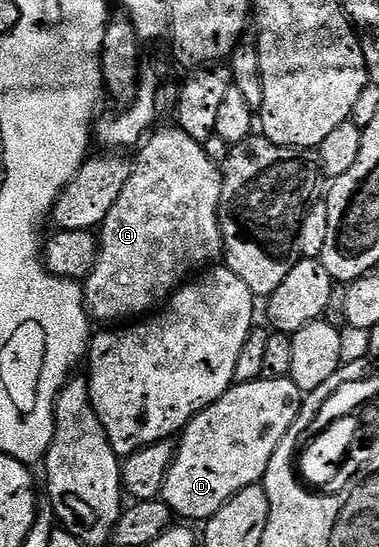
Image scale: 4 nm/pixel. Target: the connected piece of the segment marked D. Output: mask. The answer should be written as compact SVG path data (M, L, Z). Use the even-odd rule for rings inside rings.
M257 378L254 382L239 382L231 385L229 388L222 391L221 394L215 398L214 402L206 410L201 410L189 424L186 425L185 430L182 431L180 437L176 442L176 449L174 451L174 463L170 465L168 476L164 480L164 488L162 489L160 498L168 504L171 515L180 517L182 520L190 520L186 518L195 518L198 524L205 523L206 519L216 516L216 512L220 512L220 508L224 508L224 504L228 504L228 500L232 500L232 496L236 496L236 492L240 492L249 486L259 485L270 473L270 461L272 456L278 453L278 446L284 440L284 436L288 432L288 428L292 428L292 420L296 420L296 416L302 407L302 399L304 391L296 388L296 384L292 379L281 378L280 380L272 380L271 378Z

